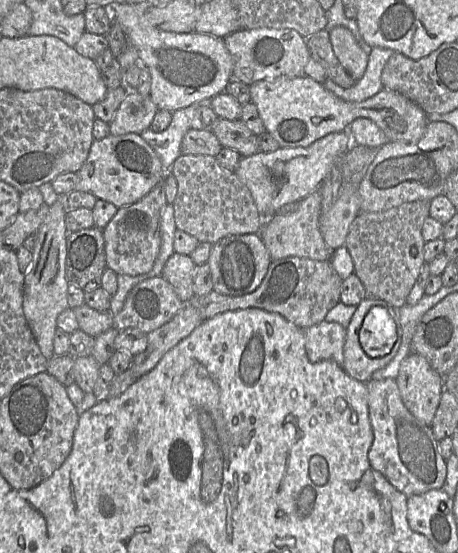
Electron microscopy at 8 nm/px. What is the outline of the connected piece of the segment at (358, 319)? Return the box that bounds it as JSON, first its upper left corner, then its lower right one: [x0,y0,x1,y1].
[343,297,402,382]

